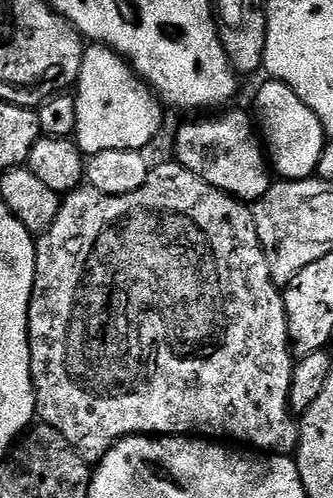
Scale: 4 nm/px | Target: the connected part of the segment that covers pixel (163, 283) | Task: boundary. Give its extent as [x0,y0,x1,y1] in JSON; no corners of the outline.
[28,162,300,462]

